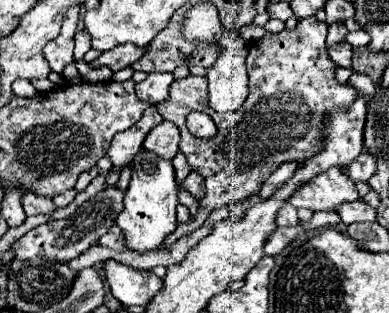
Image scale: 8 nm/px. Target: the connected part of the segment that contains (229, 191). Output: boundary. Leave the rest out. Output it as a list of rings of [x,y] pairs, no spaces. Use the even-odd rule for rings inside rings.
[[[312,16],[312,18],[300,18],[298,26],[294,30],[282,30],[278,34],[266,32],[264,38],[256,40],[250,46],[250,52],[248,52],[250,94],[248,94],[246,102],[240,106],[240,110],[236,110],[236,112],[220,114],[220,112],[212,112],[212,108],[208,108],[208,80],[206,80],[206,76],[186,76],[182,80],[174,80],[172,88],[170,88],[170,94],[168,94],[168,100],[164,100],[164,104],[156,104],[162,118],[174,122],[180,128],[180,132],[182,132],[180,150],[182,150],[182,144],[184,144],[184,154],[188,158],[190,168],[194,172],[198,172],[200,176],[204,176],[206,192],[198,200],[200,208],[212,212],[216,208],[230,206],[234,202],[242,202],[242,200],[250,198],[252,194],[256,194],[262,188],[262,182],[282,162],[286,162],[286,160],[306,160],[306,158],[312,156],[312,152],[318,152],[320,142],[316,142],[316,140],[320,140],[318,134],[320,134],[320,122],[322,122],[324,114],[330,108],[350,106],[354,102],[354,98],[358,96],[358,92],[350,84],[338,84],[336,82],[334,62],[328,56],[326,44],[324,44],[326,34],[328,34],[326,22],[318,22]],[[194,110],[206,112],[216,122],[216,126],[220,130],[216,132],[214,138],[200,140],[200,138],[196,138],[188,132],[186,114],[190,114]]]

